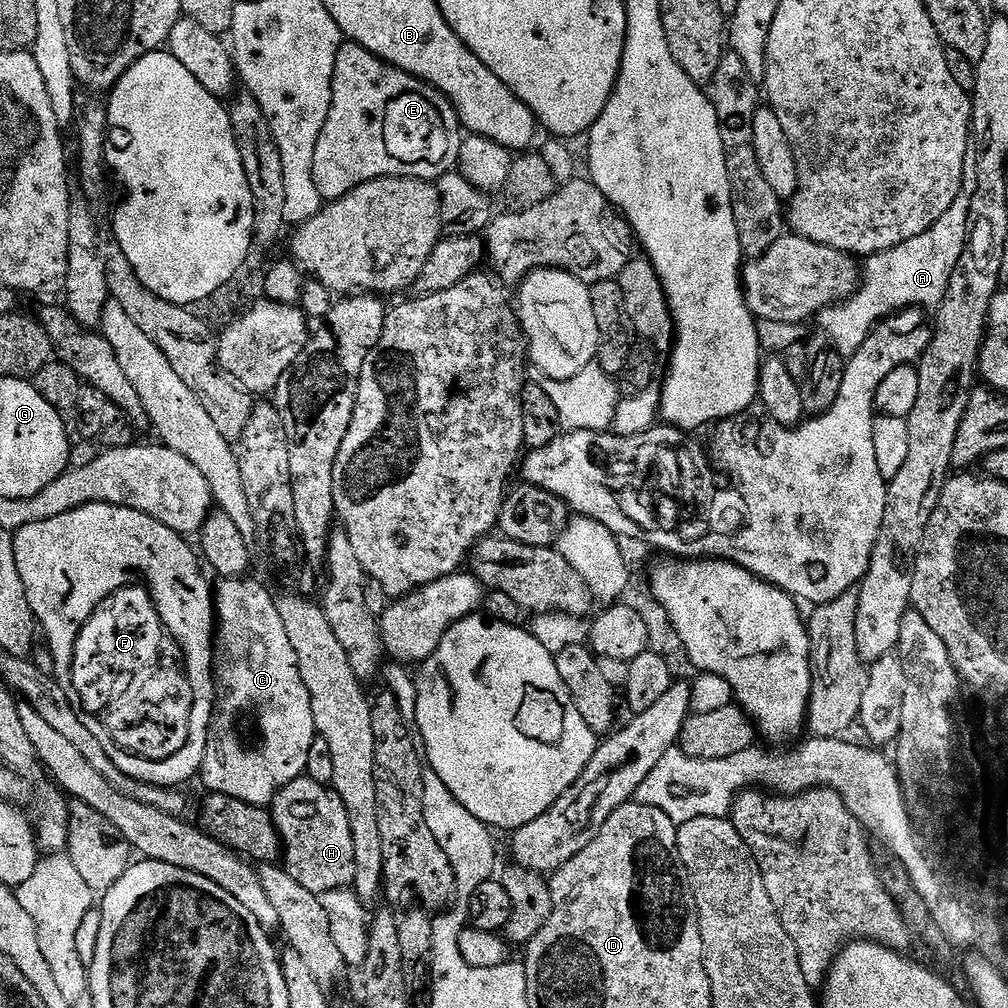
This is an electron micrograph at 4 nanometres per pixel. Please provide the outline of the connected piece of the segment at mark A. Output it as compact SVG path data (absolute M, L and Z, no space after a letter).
M969 154L964 163L960 196L954 198L954 206L950 206L950 210L946 210L946 214L942 214L942 218L938 218L938 222L926 230L926 234L918 234L918 238L910 238L890 250L875 252L867 257L862 264L862 279L856 293L820 312L819 331L830 338L830 342L844 357L852 357L858 346L866 342L873 328L889 316L905 308L935 310L940 307L968 237L970 198L974 198L976 181L975 165L975 155Z

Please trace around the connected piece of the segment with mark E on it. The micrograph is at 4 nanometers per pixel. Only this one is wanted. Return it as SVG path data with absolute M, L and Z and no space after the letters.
M344 42L341 43L338 58L334 62L330 114L326 118L326 126L322 126L322 134L318 134L318 147L314 150L314 186L318 186L321 201L331 202L350 194L350 190L354 190L366 182L381 180L383 176L408 176L412 180L435 182L459 165L461 139L462 125L456 116L456 111L452 108L451 102L437 88L432 88L425 80L419 80L417 76L412 76L392 64L387 64L385 60L379 60L370 50L363 48L361 44Z

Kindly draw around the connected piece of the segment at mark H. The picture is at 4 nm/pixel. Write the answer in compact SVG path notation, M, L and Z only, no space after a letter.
M301 778L290 782L274 797L270 811L282 841L282 866L290 878L294 878L294 882L317 894L351 885L354 878L354 837L350 834L350 818L346 818L346 806L342 806L342 798L338 798L335 790L329 785Z

